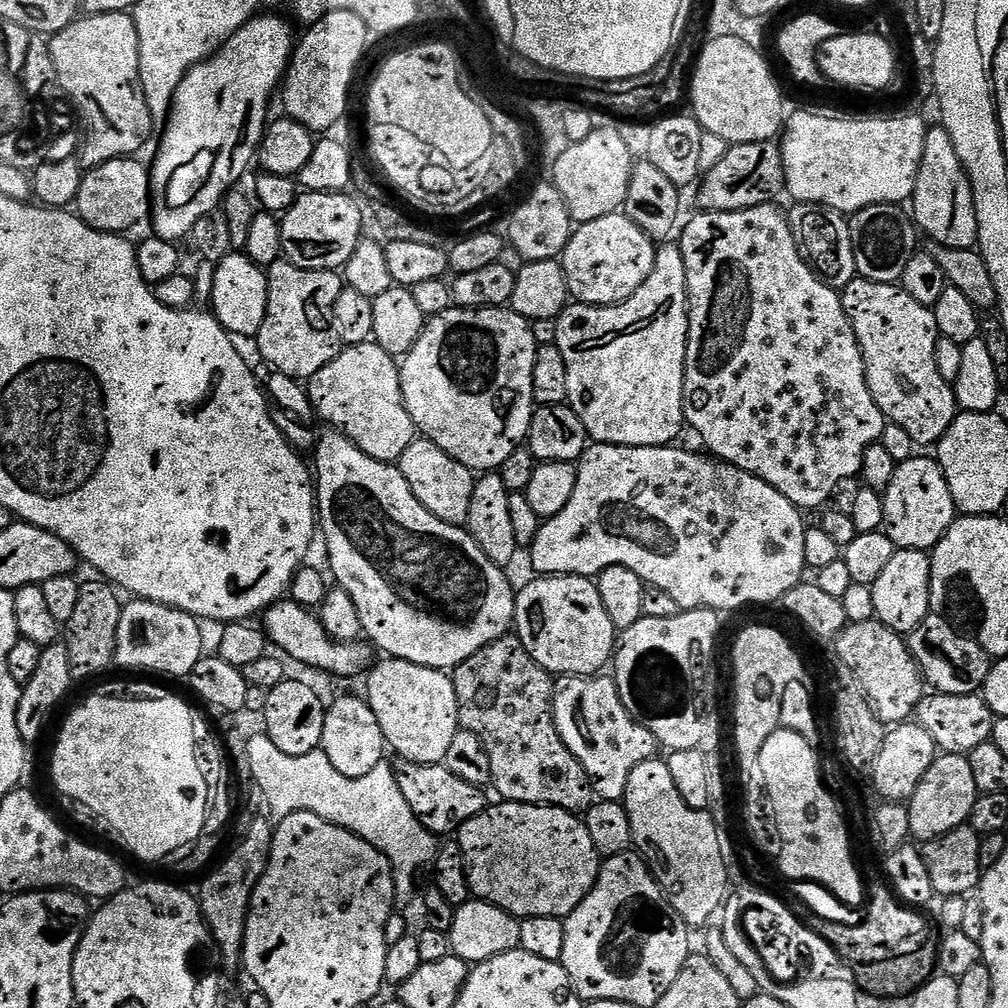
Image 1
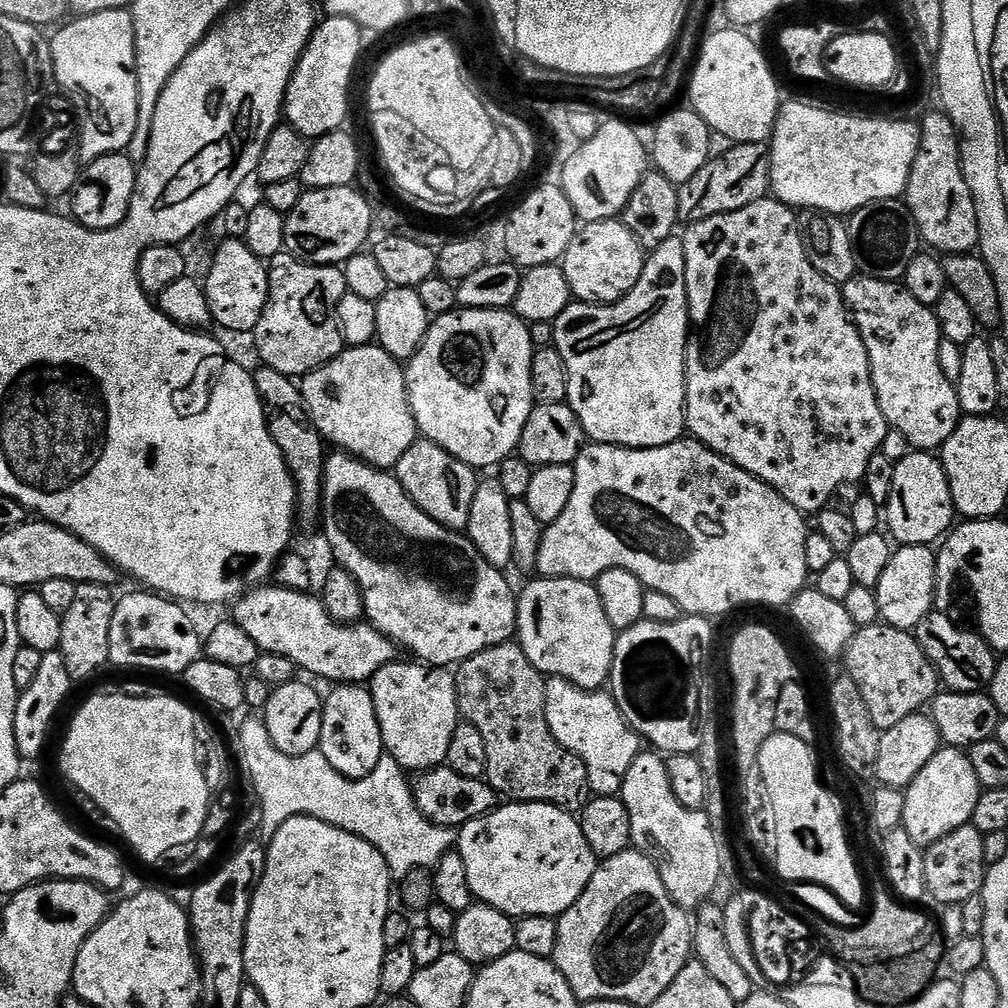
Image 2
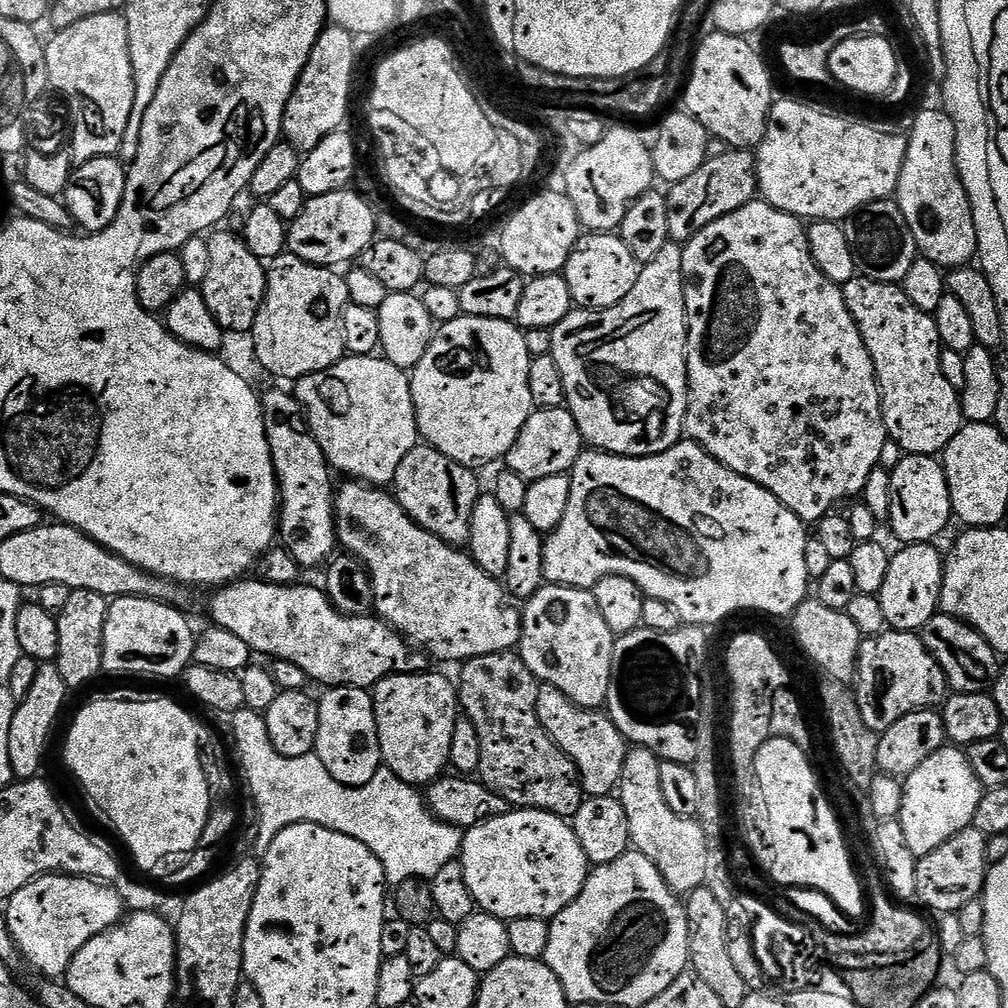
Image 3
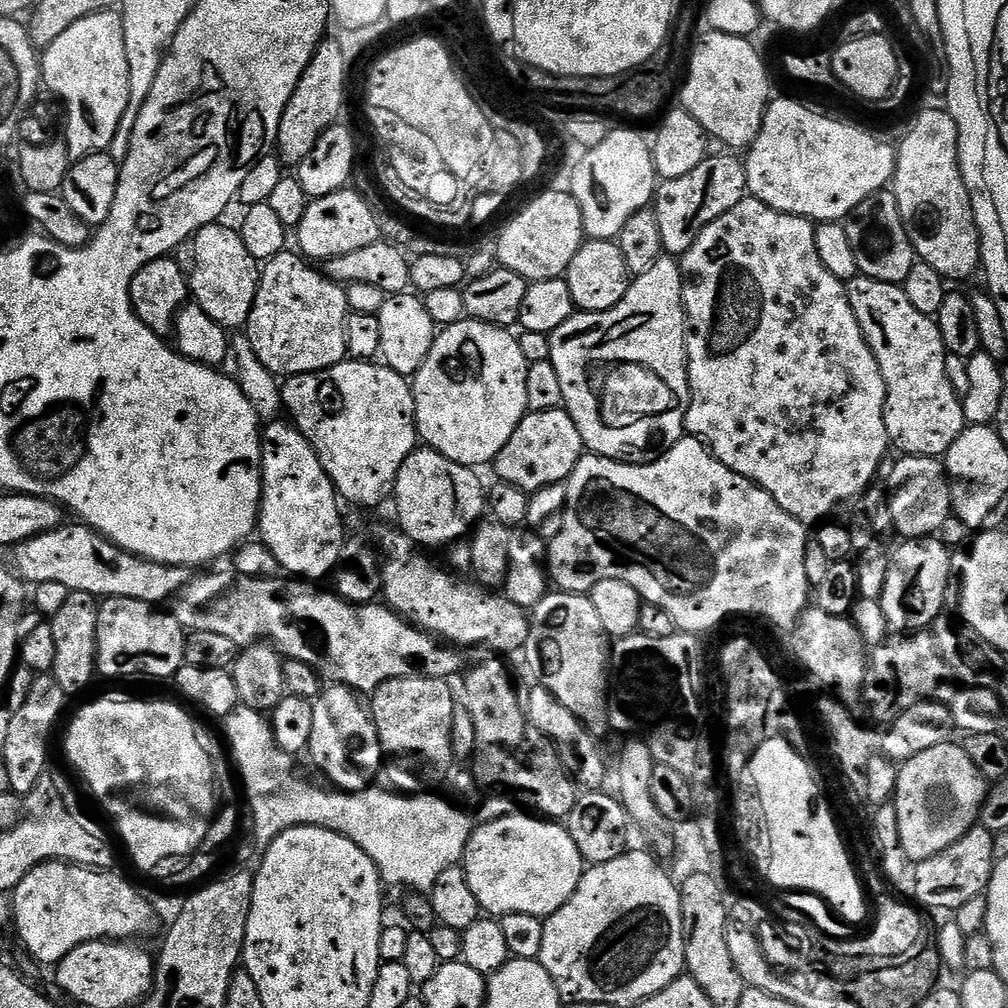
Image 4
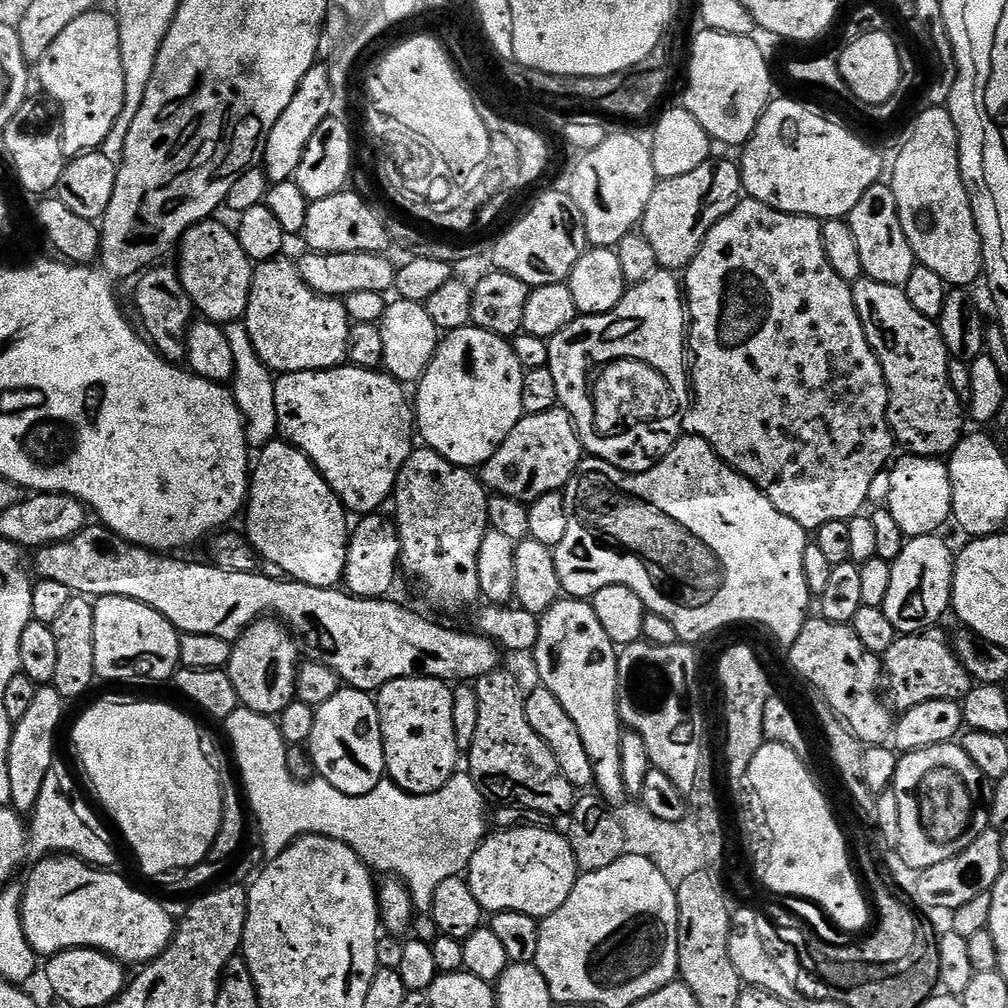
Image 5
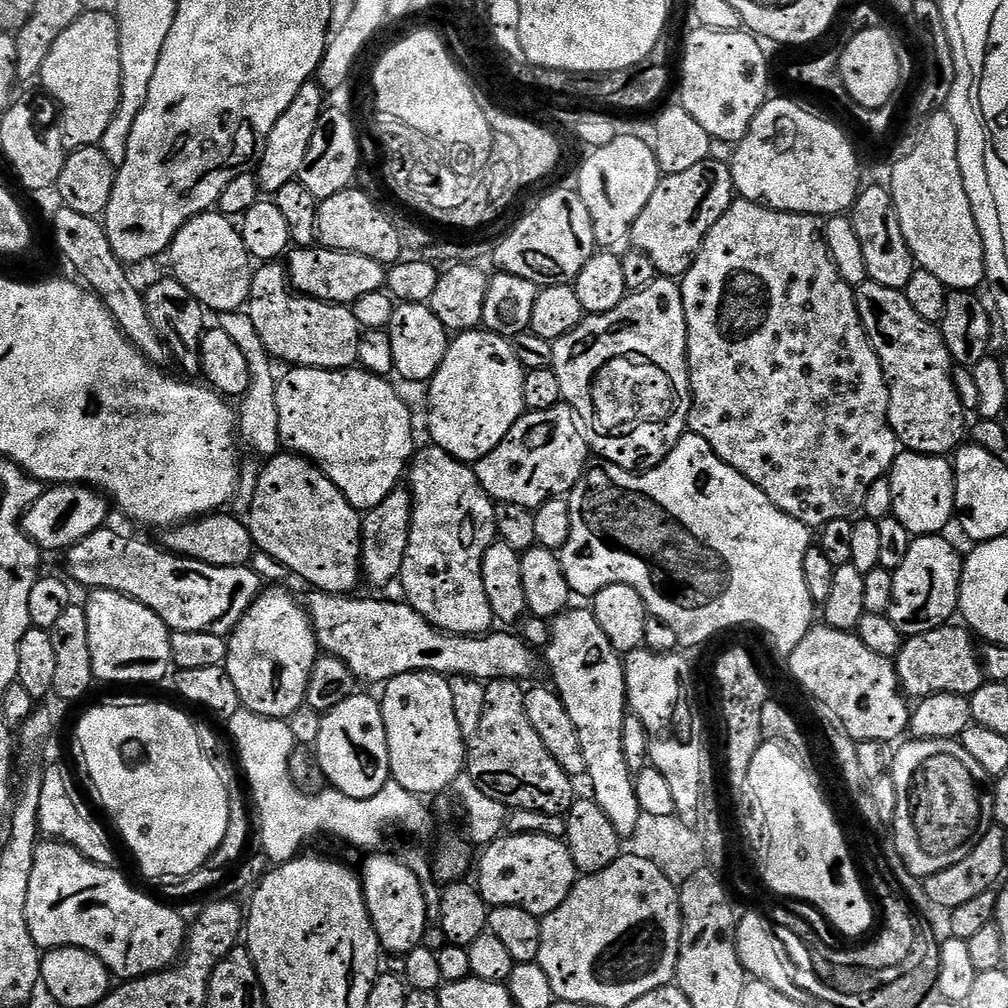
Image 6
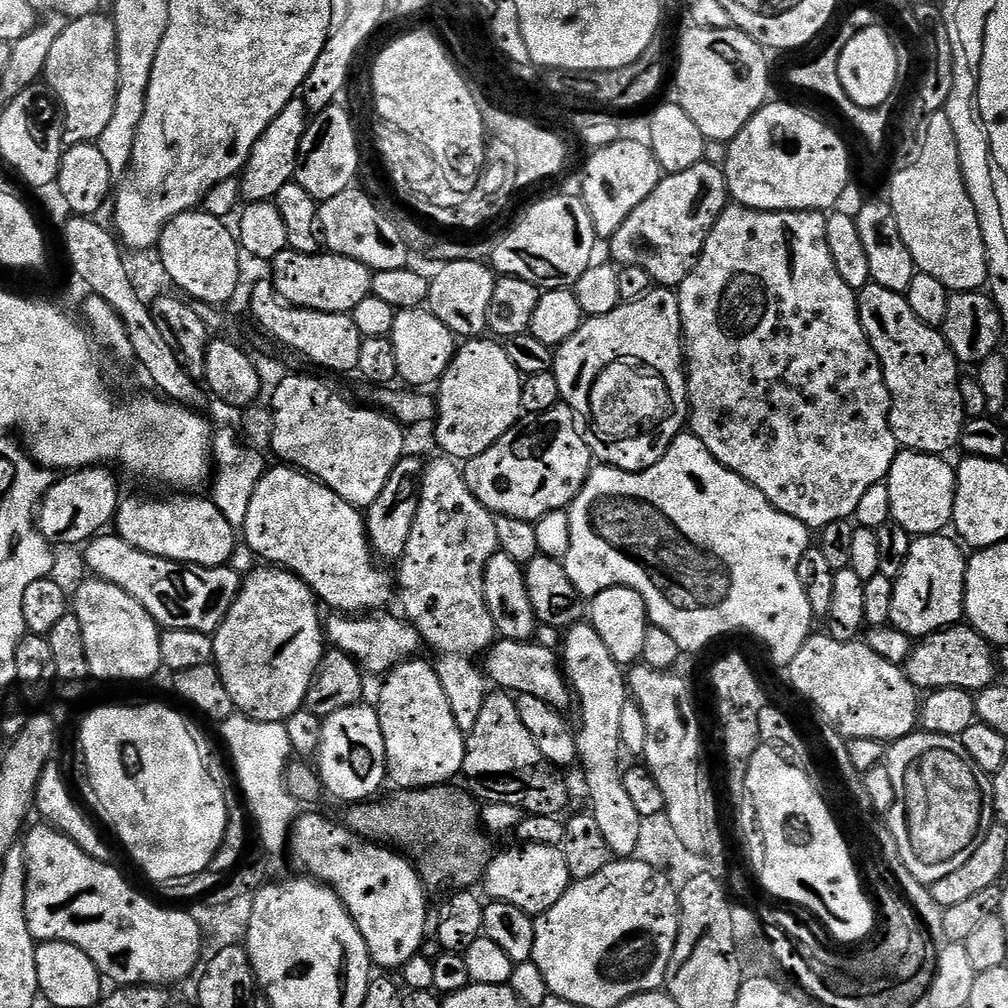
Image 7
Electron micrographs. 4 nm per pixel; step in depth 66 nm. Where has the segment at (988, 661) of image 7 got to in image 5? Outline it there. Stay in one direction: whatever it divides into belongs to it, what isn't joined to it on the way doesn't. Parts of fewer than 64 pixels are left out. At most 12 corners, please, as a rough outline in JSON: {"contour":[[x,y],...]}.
{"contour":[[932,634],[882,655],[886,704],[963,701],[974,681]]}

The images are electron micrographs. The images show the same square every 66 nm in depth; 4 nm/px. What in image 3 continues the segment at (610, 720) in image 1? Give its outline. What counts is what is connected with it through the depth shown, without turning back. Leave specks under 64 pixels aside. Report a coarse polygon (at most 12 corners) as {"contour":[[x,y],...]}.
{"contour":[[540,684],[536,713],[585,797],[619,789],[630,744],[607,714]]}

